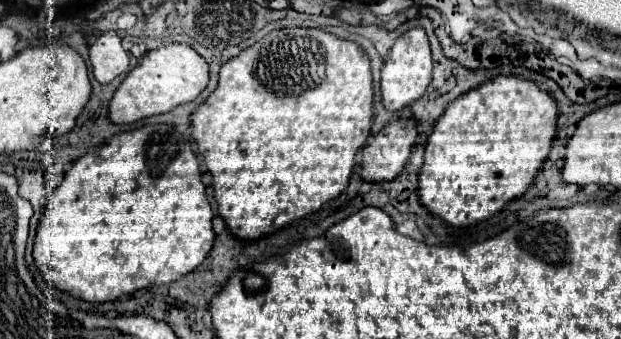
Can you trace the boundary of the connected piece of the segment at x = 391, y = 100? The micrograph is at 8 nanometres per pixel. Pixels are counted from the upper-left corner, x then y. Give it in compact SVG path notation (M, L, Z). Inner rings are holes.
M414 27L406 31L392 47L390 55L382 67L382 105L388 111L398 111L402 107L412 105L420 99L432 79L432 53L428 45L428 37L422 27Z

